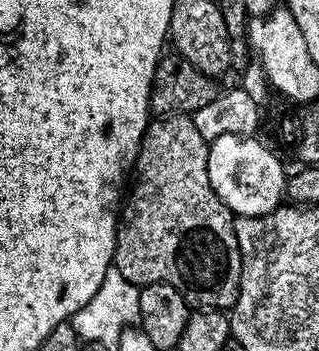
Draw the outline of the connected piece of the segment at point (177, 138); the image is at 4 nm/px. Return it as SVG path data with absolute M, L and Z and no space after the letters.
M172 114L157 117L150 122L145 129L145 135L141 138L141 147L137 150L137 161L135 164L135 179L137 184L128 192L123 206L119 211L119 222L117 224L117 244L113 254L113 267L127 281L137 284L138 287L146 287L148 283L170 283L175 289L183 293L183 297L197 309L231 309L237 304L239 288L241 287L241 254L239 253L239 241L237 240L237 225L235 216L229 206L218 197L215 189L211 189L211 177L207 177L207 157L209 156L209 143L195 129L192 118L188 114Z

